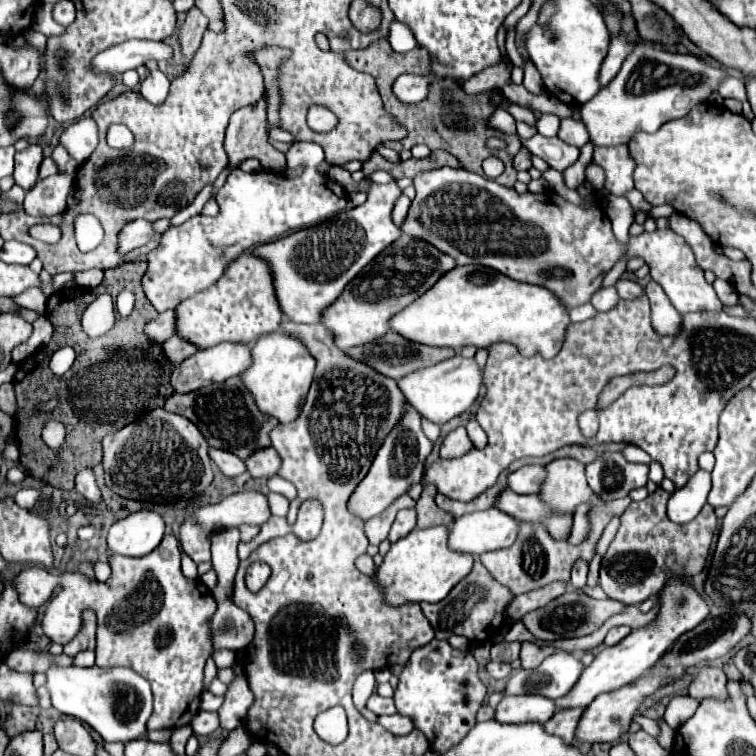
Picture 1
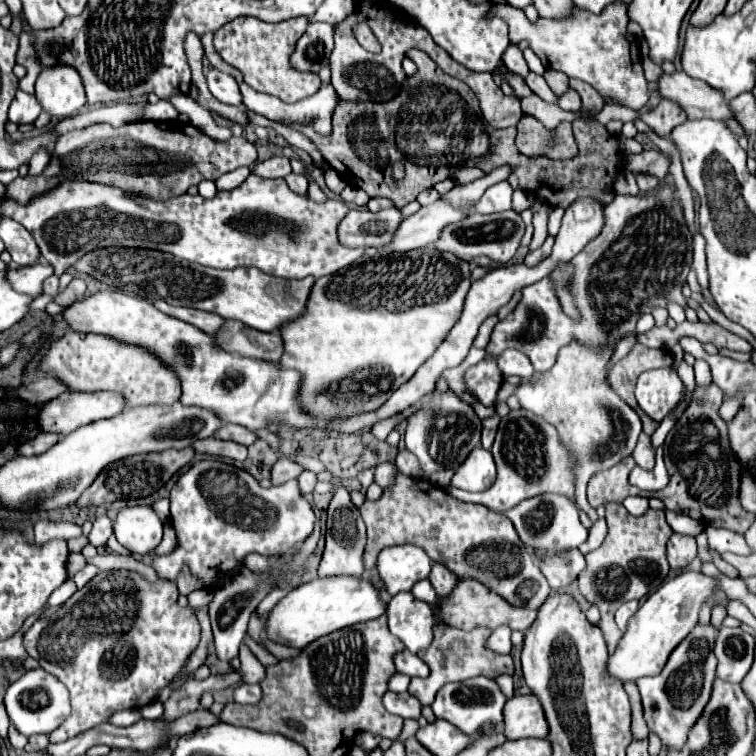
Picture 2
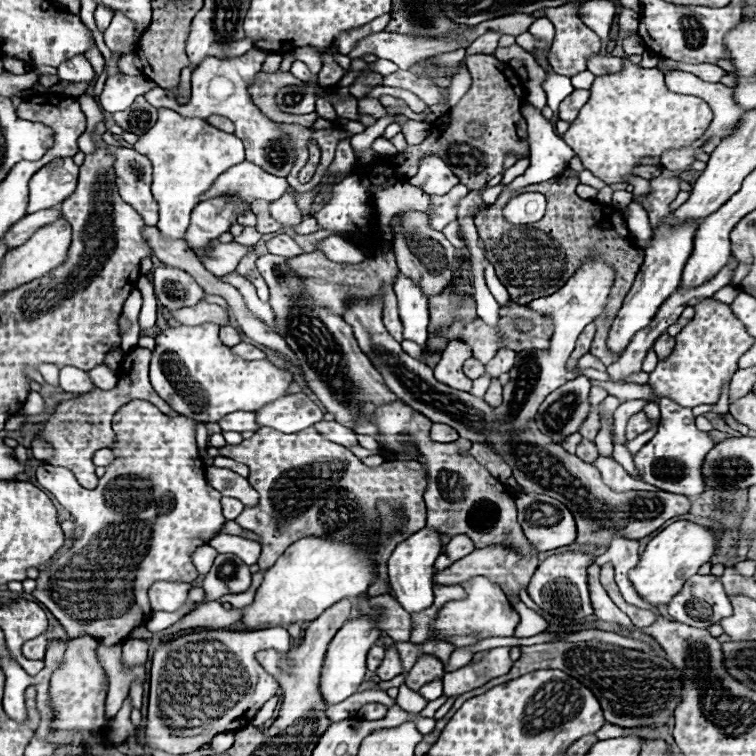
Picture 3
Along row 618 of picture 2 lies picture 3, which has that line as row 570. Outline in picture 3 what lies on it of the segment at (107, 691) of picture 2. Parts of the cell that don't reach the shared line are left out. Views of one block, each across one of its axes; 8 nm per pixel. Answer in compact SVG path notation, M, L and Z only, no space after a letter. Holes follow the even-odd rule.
M134 400L114 414L112 430L116 434L116 440L110 446L114 460L106 466L106 474L98 480L94 490L84 490L78 486L74 474L66 468L40 464L36 470L38 484L44 490L52 492L56 500L66 510L70 510L70 514L76 518L76 528L72 538L64 542L58 554L36 568L38 578L32 596L52 612L70 640L88 634L102 646L124 644L134 628L150 620L152 610L148 588L156 580L196 580L198 570L192 564L192 554L196 548L208 544L208 540L226 522L220 508L222 494L208 486L204 478L204 462L198 456L196 448L194 420L186 416L170 418L162 414L154 404L146 400Z

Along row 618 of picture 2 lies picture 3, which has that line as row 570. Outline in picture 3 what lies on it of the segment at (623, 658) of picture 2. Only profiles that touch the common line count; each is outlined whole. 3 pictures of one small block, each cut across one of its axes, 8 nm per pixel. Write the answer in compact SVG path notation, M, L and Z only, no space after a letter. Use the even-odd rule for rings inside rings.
M680 520L658 532L646 546L636 568L630 570L628 578L642 600L650 606L668 604L684 586L684 582L698 572L698 568L714 556L716 536L704 526Z

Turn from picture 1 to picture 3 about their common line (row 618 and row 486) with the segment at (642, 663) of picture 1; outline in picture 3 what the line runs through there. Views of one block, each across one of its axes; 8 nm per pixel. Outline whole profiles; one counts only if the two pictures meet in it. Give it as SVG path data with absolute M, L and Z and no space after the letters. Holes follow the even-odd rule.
M592 380L592 384L604 388L610 396L616 396L622 402L640 398L640 400L656 402L660 406L660 424L658 424L656 436L634 454L634 466L640 474L640 480L646 484L652 484L660 490L674 492L674 494L684 494L684 496L700 494L702 492L702 474L700 474L702 460L704 460L706 452L710 452L710 448L714 446L714 440L710 438L710 434L700 432L694 426L692 410L676 404L674 400L670 400L666 396L654 396L652 388L648 384L616 384L612 380L608 380L608 382Z

